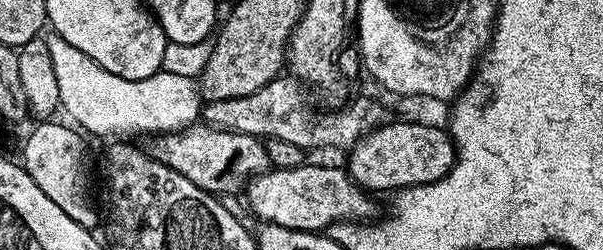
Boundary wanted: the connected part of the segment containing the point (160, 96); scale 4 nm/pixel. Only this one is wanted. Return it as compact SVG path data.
M50 33L46 42L53 58L60 105L85 132L108 138L129 136L127 134L131 132L172 134L194 125L202 113L202 94L192 75L189 77L164 68L143 81L129 81L101 68L101 64L59 34Z

